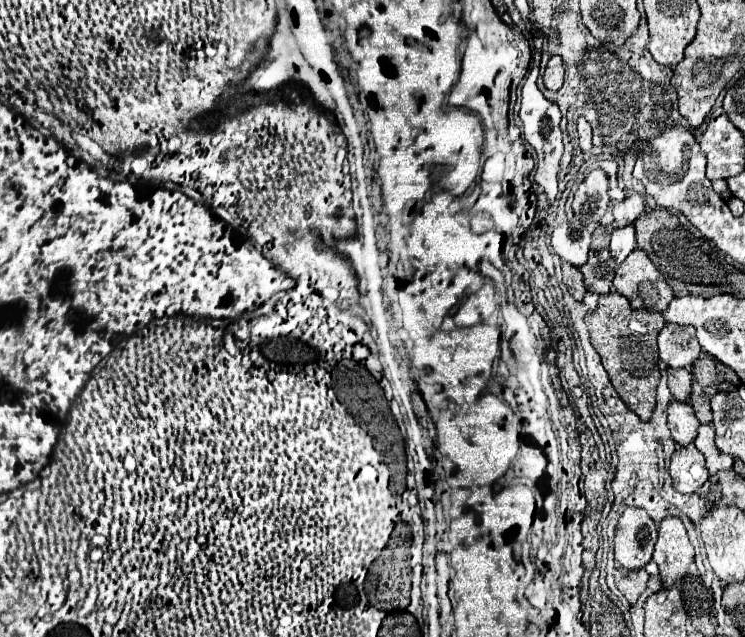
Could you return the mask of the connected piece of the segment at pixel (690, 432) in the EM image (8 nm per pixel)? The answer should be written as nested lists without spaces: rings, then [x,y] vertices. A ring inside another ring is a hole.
[[[672,400],[668,404],[668,428],[672,432],[672,438],[680,446],[688,446],[694,442],[698,426],[700,426],[700,422],[694,416],[694,410],[690,408],[688,402]]]

